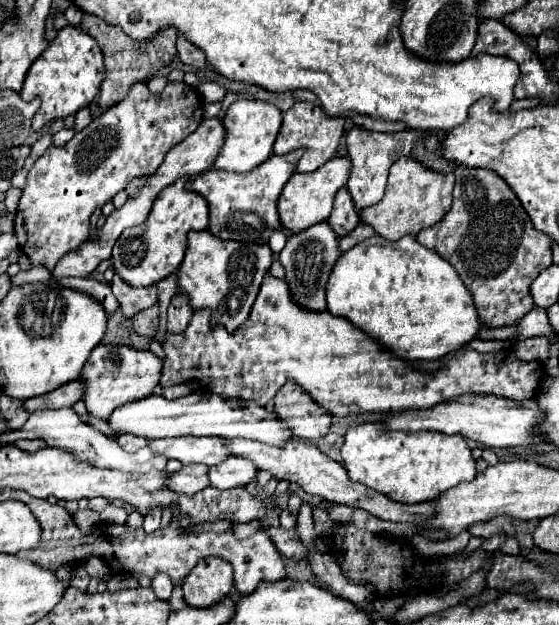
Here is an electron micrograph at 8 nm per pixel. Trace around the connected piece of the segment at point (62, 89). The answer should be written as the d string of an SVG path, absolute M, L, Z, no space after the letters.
M75 26L57 30L55 40L51 40L47 50L31 64L21 88L23 100L33 100L35 96L41 98L41 108L33 116L33 130L41 130L55 118L67 118L81 106L93 102L103 82L103 74L103 54L93 36Z

